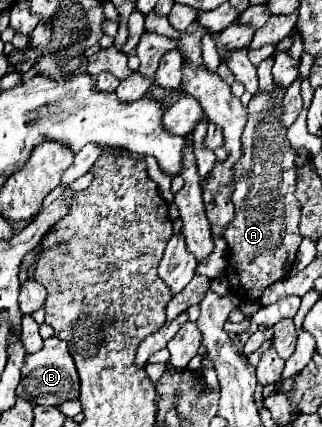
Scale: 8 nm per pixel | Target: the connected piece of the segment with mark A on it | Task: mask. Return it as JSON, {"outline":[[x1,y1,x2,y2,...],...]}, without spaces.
{"outline":[[276,85,274,93,258,91,248,103,248,123,242,133,242,157,234,163,234,219,224,229,228,241,228,266,226,274,230,285,242,297,260,299,266,287,284,279,296,259,302,243,298,231,300,203,294,197,296,151,286,139,282,125,282,99,286,87]]}

